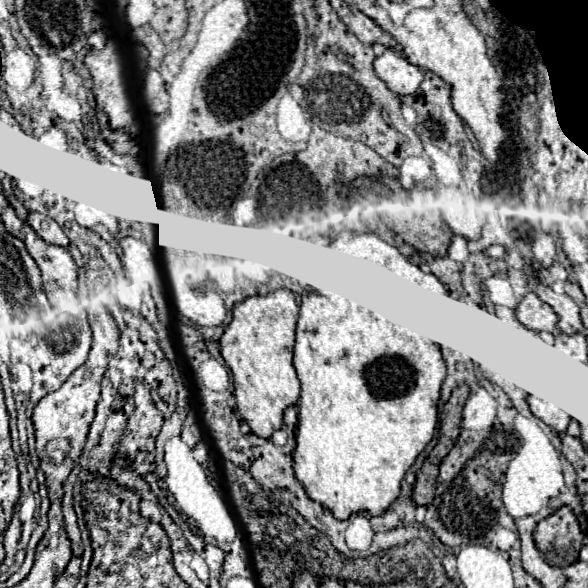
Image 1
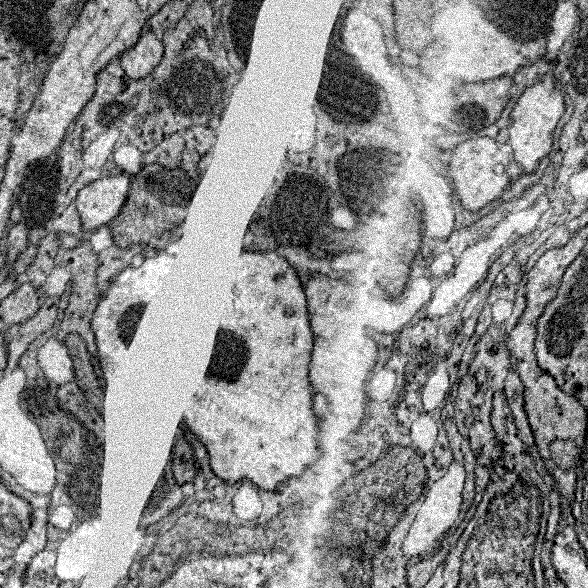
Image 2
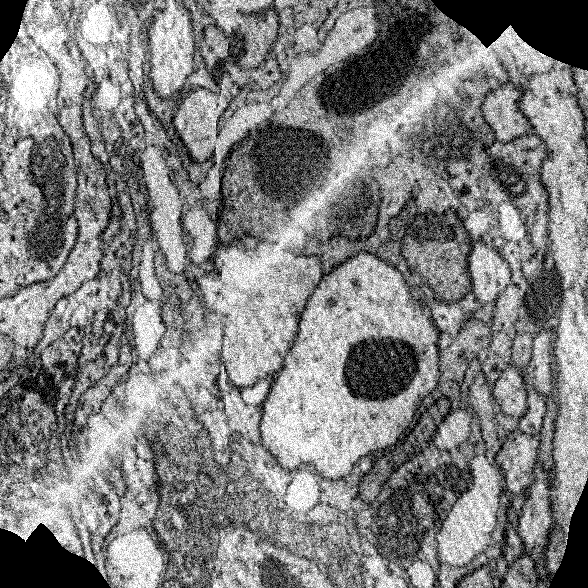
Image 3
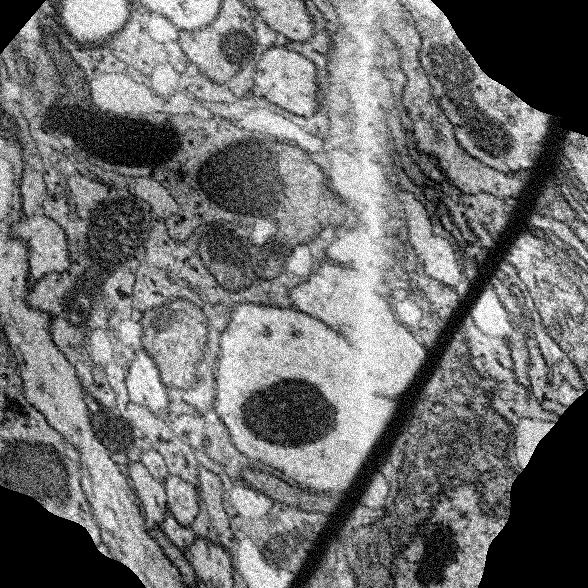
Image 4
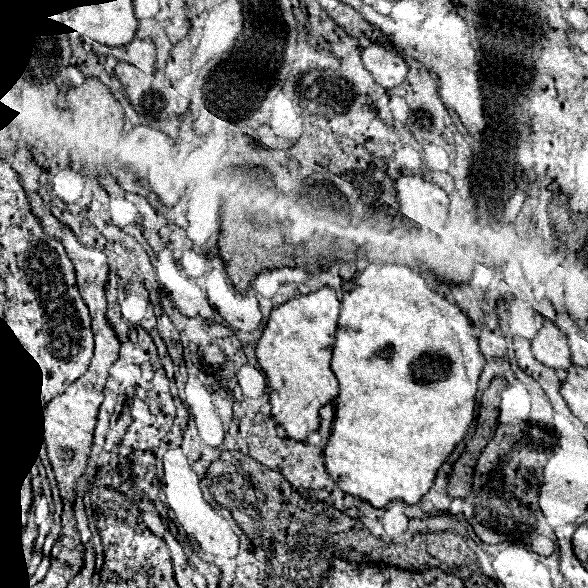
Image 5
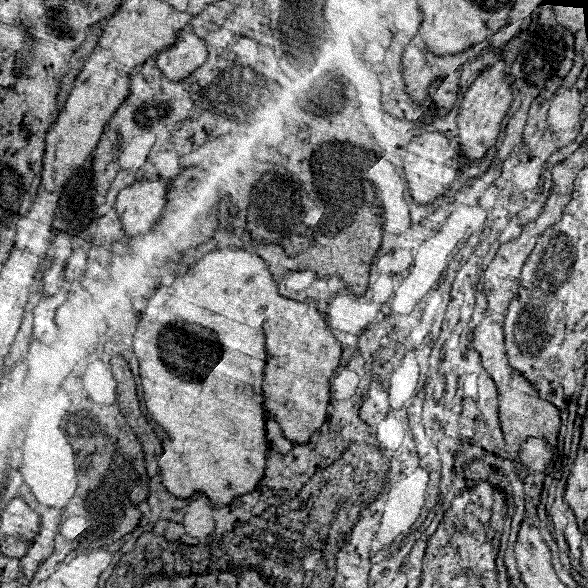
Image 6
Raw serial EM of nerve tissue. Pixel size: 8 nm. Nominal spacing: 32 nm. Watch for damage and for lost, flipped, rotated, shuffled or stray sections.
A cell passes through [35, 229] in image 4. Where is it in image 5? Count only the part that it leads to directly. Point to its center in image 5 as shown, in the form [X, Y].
[387, 66]

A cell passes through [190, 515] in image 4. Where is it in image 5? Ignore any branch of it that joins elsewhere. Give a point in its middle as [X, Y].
[552, 348]

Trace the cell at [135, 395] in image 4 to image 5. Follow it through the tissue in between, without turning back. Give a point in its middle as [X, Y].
[426, 208]

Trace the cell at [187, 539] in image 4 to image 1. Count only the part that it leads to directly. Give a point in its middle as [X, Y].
[567, 310]

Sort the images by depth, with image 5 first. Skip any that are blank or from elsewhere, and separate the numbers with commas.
5, 1, 2, 6, 3, 4

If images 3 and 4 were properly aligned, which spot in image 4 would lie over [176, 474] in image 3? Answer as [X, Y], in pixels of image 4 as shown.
[466, 389]

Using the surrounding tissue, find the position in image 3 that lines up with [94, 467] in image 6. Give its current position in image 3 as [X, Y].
[425, 510]

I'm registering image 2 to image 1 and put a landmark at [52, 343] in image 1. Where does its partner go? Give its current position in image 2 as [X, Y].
[572, 349]

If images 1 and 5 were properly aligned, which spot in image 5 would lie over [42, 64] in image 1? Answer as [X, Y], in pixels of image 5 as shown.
[27, 98]

